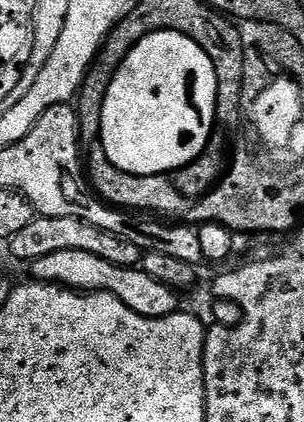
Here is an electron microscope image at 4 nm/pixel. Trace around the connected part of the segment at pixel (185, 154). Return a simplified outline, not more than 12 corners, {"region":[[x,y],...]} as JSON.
{"region":[[138,41],[104,93],[98,143],[131,175],[203,156],[217,64]]}

